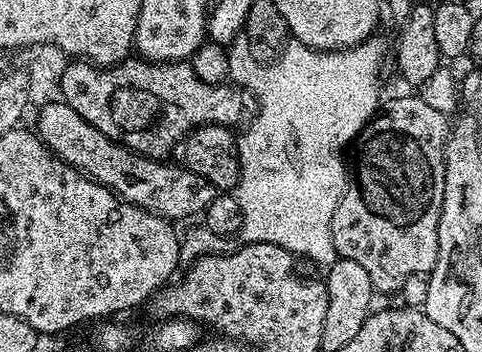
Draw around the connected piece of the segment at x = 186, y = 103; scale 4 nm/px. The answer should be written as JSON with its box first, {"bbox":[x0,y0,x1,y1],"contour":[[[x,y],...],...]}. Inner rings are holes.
{"bbox":[60,56,248,160],"contour":[[[131,56],[115,63],[114,66],[104,67],[87,60],[68,61],[60,76],[60,88],[63,93],[62,101],[66,102],[69,108],[73,108],[77,116],[81,116],[93,128],[97,128],[97,132],[109,136],[120,146],[132,150],[134,154],[156,160],[170,159],[176,153],[183,137],[199,126],[238,127],[244,121],[243,113],[247,110],[248,102],[244,91],[234,85],[215,85],[199,79],[190,61],[156,64],[138,56]]]}

